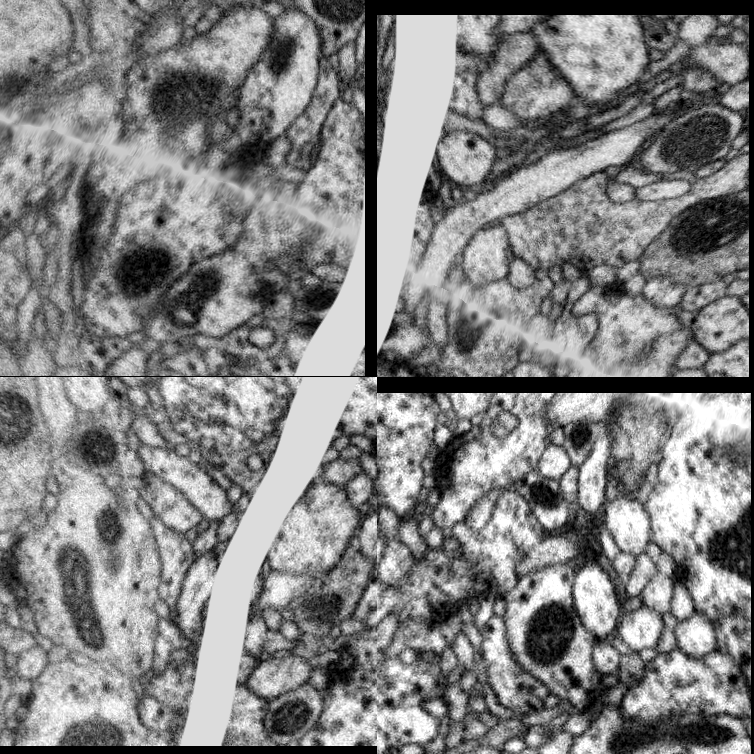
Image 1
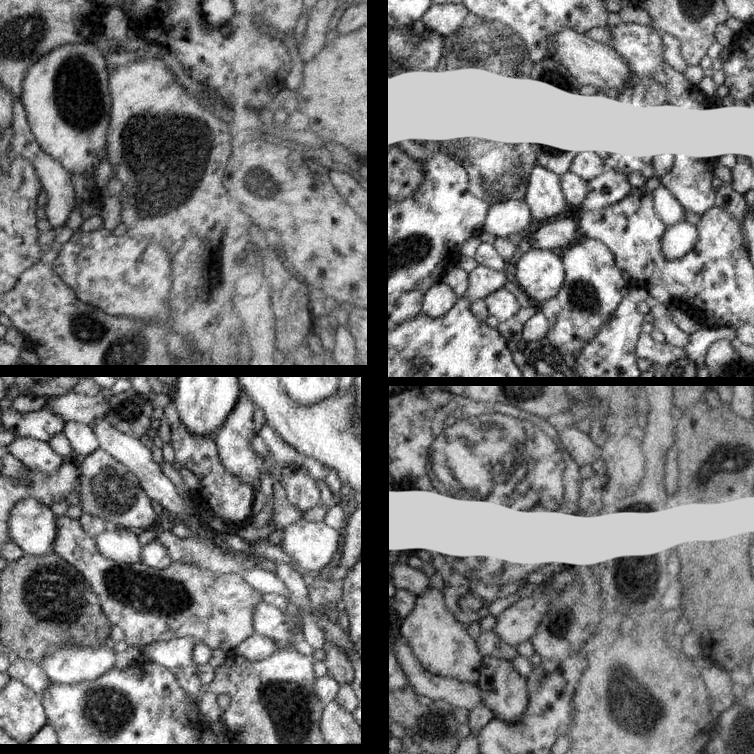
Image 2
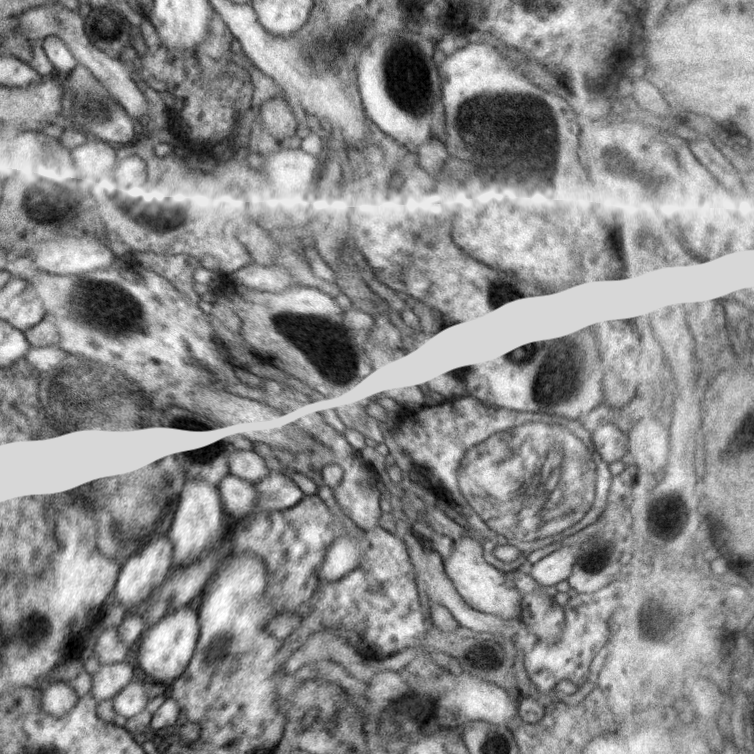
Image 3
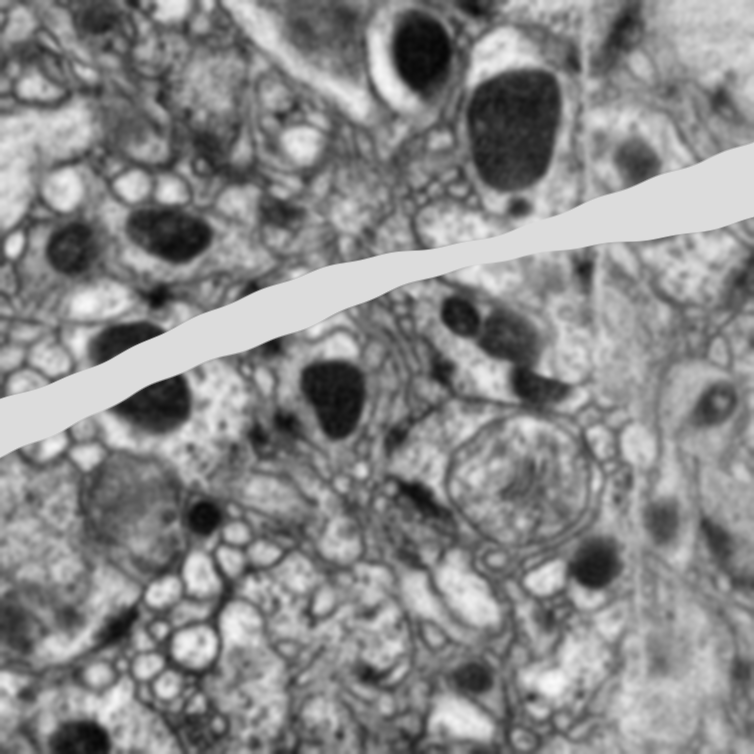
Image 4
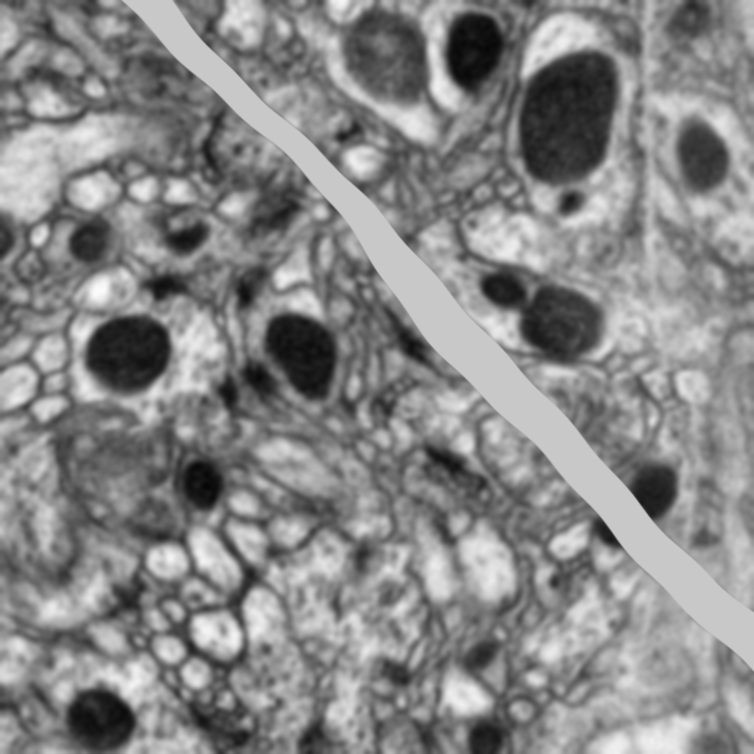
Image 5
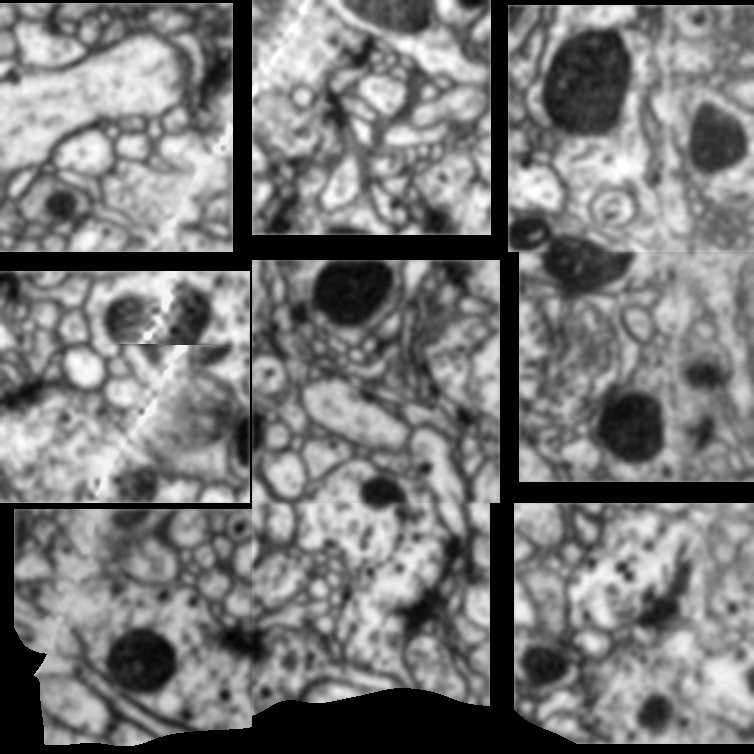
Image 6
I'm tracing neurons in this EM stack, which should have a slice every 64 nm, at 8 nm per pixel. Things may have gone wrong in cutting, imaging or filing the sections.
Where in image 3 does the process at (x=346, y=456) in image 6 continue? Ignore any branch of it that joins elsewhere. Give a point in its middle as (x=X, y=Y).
(x=280, y=492)

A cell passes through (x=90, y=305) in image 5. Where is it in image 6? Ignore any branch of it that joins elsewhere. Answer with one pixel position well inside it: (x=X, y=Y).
(x=94, y=238)

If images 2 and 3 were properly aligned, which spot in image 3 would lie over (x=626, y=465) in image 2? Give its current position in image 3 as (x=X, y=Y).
(x=656, y=452)

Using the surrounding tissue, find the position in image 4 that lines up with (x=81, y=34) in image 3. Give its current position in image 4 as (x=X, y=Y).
(x=71, y=27)

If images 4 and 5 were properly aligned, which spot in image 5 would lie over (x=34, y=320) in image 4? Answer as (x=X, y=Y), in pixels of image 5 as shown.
(x=50, y=309)

